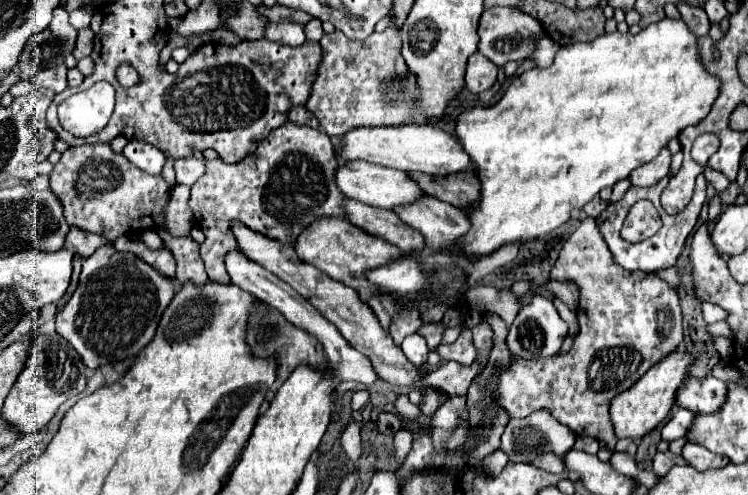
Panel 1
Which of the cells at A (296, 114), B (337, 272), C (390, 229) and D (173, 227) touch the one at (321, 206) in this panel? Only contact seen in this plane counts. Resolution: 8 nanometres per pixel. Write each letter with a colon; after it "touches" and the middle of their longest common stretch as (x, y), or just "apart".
A: touches (302, 124)
B: touches (314, 221)
C: touches (342, 207)
D: touches (190, 207)

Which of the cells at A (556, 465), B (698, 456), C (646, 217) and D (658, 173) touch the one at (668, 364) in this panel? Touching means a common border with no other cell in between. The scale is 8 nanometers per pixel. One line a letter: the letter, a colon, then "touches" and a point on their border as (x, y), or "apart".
A: apart
B: apart
C: apart
D: apart

